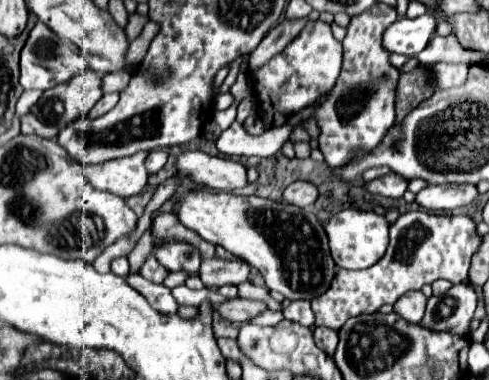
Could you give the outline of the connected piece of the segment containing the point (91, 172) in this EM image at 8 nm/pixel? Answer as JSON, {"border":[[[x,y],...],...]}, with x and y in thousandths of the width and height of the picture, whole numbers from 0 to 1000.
{"border":[[[280,397],[264,413],[174,434],[174,461],[194,497],[223,503],[243,518],[268,518],[292,503],[305,455],[294,434],[301,397]]]}

